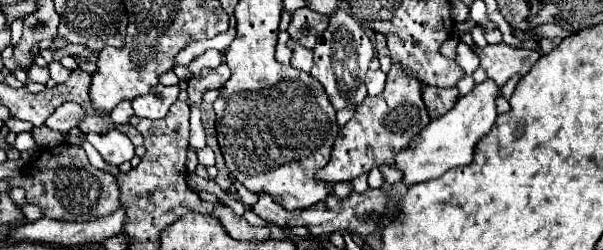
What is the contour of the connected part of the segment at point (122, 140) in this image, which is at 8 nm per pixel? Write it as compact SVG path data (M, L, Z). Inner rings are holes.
M117 129L107 133L89 133L87 141L101 153L105 163L115 167L125 161L131 161L135 155L135 147L129 137Z

